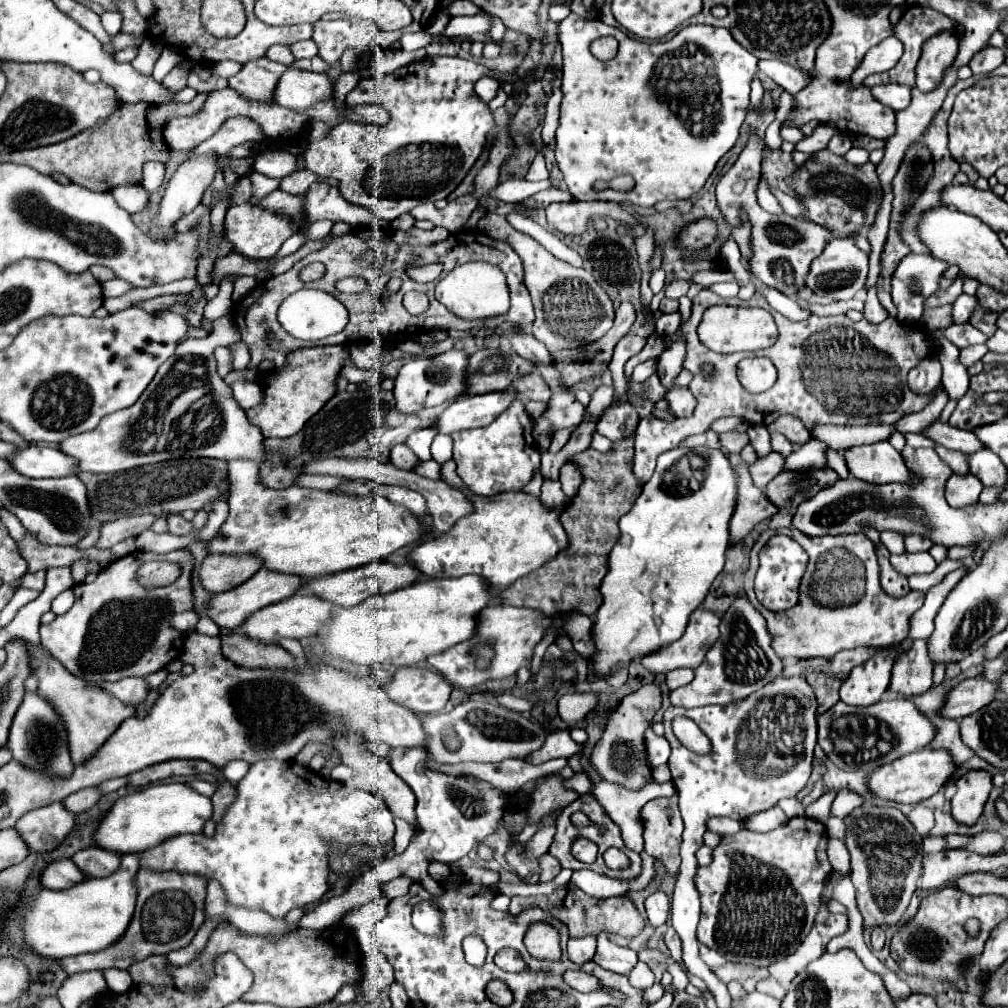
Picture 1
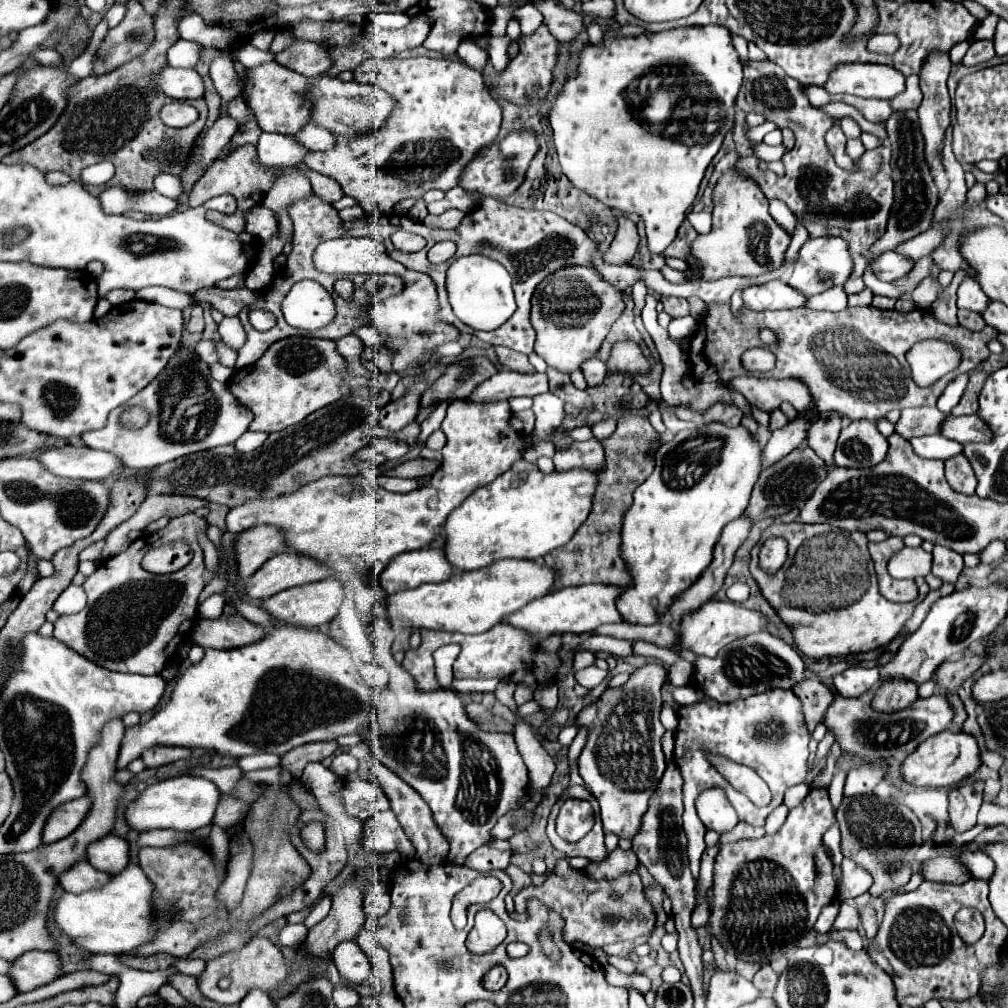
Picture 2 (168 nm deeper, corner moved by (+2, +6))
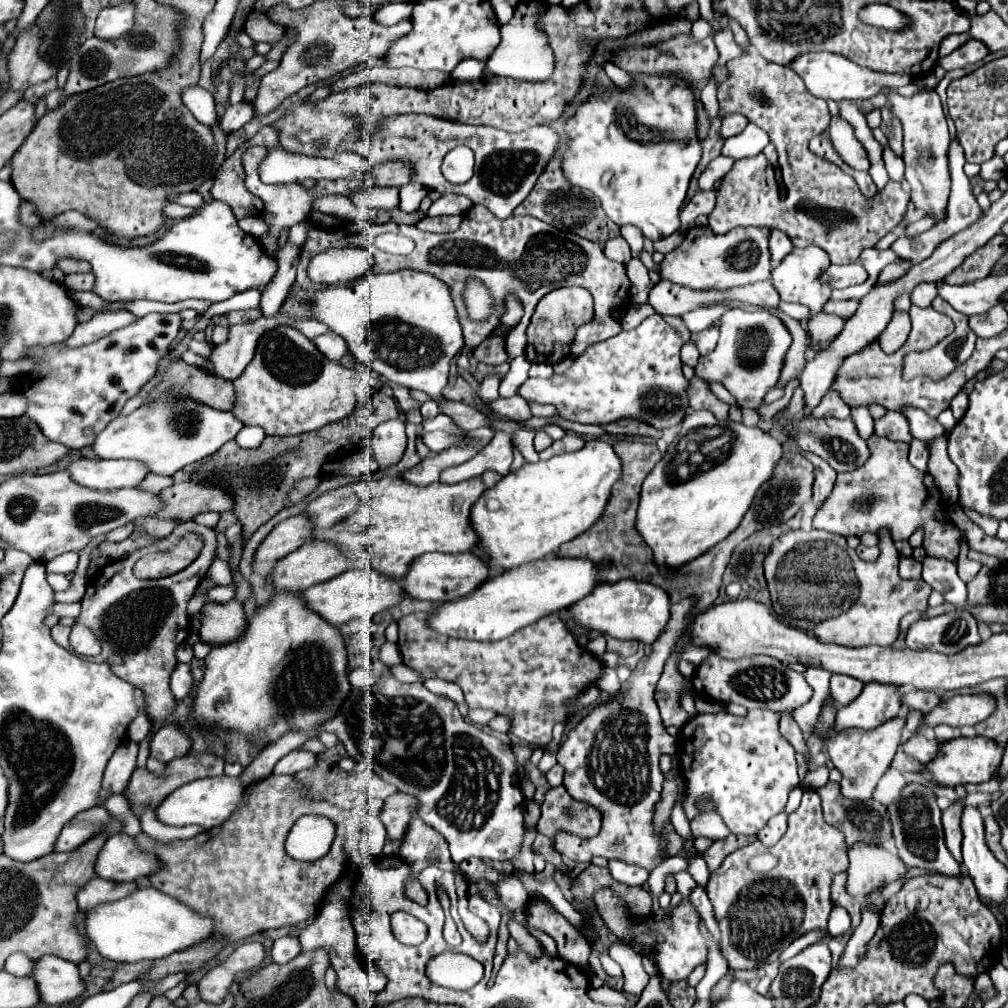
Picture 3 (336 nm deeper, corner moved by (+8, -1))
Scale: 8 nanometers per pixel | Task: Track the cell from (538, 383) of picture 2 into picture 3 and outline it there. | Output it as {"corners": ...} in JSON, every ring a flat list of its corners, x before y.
{"corners":[[653,314,645,318,637,328,621,332,605,342,591,344,583,354,579,354,571,368,563,374,553,374,551,378,529,378,521,384,519,394,525,400,535,400,541,404,551,404,557,408,559,416,569,422,581,424,611,424,623,418,635,418,645,422,657,430,667,430,683,422,689,408,689,394,687,394,687,378,681,372,681,358,679,350,683,346,683,338,663,320,661,314]]}

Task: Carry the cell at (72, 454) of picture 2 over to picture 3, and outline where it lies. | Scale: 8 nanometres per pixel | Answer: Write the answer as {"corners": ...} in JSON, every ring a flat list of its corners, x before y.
{"corners":[[79,458,69,464,71,476,77,484,95,490,119,490,119,488,137,488,149,468,139,464,139,460,87,460]]}

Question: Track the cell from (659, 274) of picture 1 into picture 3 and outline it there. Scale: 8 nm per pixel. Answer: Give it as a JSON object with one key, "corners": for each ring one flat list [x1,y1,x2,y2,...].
{"corners":[[633,74,637,78,637,84,633,90,609,90,607,94,597,94,593,96,589,102,585,102,583,106,579,106,577,114,565,124,565,132,569,136,569,150,567,154,563,156,563,170,565,170,565,178,579,186,579,188,585,188,585,190,591,190,605,214,619,226,625,226,625,224,635,224,643,230,643,236,649,238,649,240,661,240,661,238,667,238,669,234,673,234,675,230,679,230,679,210,683,206,683,200,687,196,687,188,689,188,689,180,695,172,695,166,697,162,701,160,701,144,699,144,699,138,695,134,695,102,697,98,691,96,691,90,689,86,683,88,679,84,679,80,673,80,669,76,645,76,645,74]]}

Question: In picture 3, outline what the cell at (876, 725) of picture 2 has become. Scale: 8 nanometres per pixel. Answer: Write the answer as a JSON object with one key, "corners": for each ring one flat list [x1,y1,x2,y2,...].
{"corners":[[957,694,941,702,933,712,925,716,925,728,937,724,947,726,975,726,987,720,997,708,997,700,991,694]]}

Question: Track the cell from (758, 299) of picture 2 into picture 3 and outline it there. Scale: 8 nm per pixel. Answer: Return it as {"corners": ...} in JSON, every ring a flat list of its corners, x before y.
{"corners":[[713,306,713,308,695,308,695,310,691,310,691,312,683,314,683,316,679,316,679,318,683,320,685,328,687,328,691,334,695,334,695,332,701,332,701,330,709,328,711,322,717,320,725,310,727,310,727,308,723,308,723,306]]}

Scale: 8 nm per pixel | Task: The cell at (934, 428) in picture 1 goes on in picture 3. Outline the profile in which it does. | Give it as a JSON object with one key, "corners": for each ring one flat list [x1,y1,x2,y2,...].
{"corners":[[885,412,883,418,875,420,875,434,885,436,889,440,901,440,901,442,911,442,913,436,907,428,907,420,899,416,899,412]]}

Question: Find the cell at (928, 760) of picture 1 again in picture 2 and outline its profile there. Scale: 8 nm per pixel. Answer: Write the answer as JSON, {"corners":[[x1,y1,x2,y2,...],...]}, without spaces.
{"corners":[[941,731,927,741,923,741,913,753,909,753,901,761,901,777,917,787,945,787,945,785,955,785,963,777,971,775,979,767,979,747,977,741,971,735,965,733,951,733,951,731]]}

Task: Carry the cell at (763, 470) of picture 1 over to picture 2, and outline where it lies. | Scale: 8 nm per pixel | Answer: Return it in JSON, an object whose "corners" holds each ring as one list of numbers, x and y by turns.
{"corners":[[799,413,797,419,791,421,787,427,773,431,769,443,763,447,763,467,771,467,775,461,781,461,793,449,797,449,807,435,807,427,809,425,805,425,805,417,801,417]]}

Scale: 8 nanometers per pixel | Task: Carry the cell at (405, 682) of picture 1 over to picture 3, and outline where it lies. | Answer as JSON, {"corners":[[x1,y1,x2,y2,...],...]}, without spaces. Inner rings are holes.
{"corners":[[409,614,399,620,397,646,403,664,419,672,423,680,437,676,459,684,465,696,469,696,469,708,485,708,507,716,511,720,509,734,535,746,551,742,553,726,567,722,571,716,565,702,593,686,605,670,597,656,577,644,567,622,557,614,495,642,447,638,429,628,427,614],[543,704,549,710,543,710]]}

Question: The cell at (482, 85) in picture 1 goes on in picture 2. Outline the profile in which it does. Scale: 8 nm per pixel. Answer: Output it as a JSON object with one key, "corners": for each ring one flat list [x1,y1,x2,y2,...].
{"corners":[[491,37,487,53,489,53,489,61,495,67,495,71,503,71,507,67,507,63,509,63,509,59,507,59,509,41,511,41,509,37,499,37,499,39]]}

